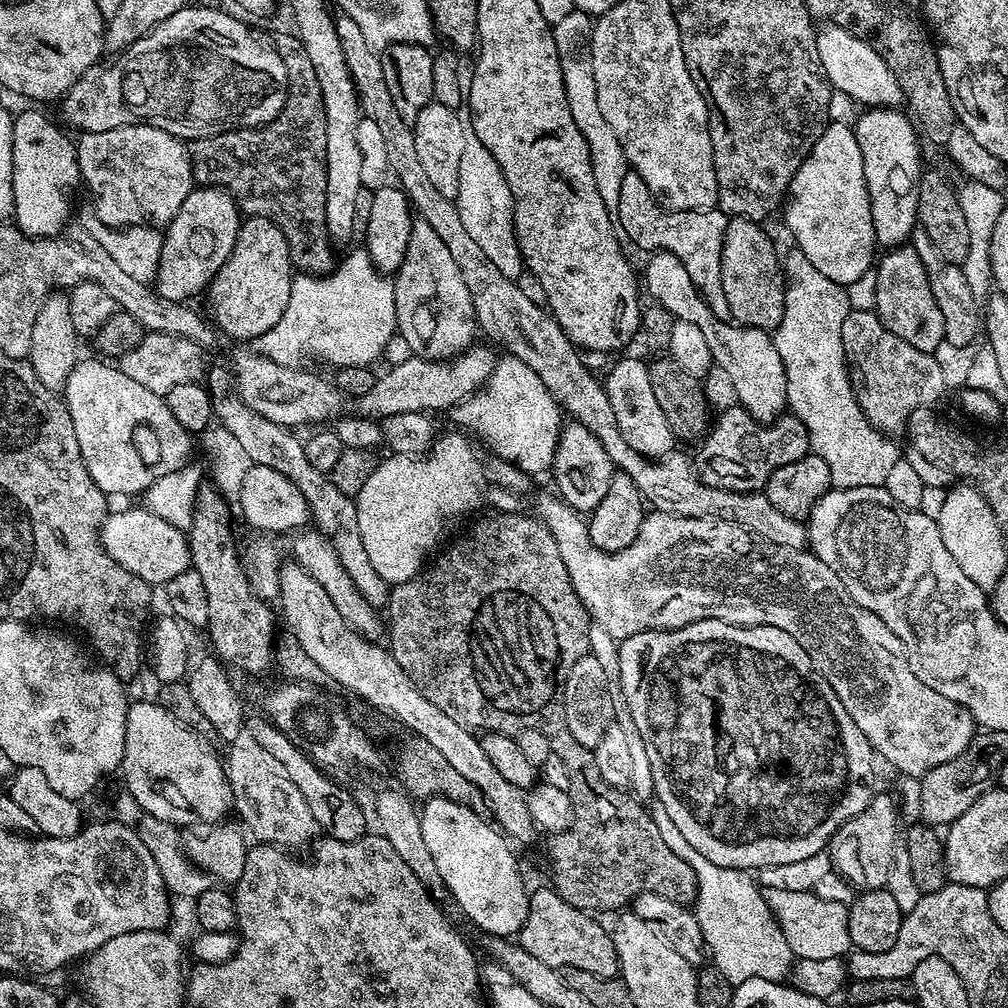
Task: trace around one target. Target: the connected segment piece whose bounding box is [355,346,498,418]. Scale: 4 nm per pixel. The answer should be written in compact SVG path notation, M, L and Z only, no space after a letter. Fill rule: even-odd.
M479 346L467 348L451 360L425 360L414 354L406 362L391 365L387 369L389 372L381 371L377 375L374 390L370 390L370 394L362 394L355 401L355 411L361 417L383 418L407 412L433 414L443 408L452 408L455 404L456 407L463 405L490 378L497 359L497 353Z

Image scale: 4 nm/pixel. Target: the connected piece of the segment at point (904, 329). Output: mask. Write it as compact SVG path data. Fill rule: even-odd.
M911 246L893 248L879 257L875 273L878 294L874 311L886 330L898 334L902 342L910 342L914 350L935 353L937 346L944 343L942 310L938 310L938 302L934 302L930 278L926 278L922 258L918 258Z

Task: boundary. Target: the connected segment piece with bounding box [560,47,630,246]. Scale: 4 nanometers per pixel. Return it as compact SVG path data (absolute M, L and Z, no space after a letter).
M576 47L569 51L560 51L562 66L562 82L566 86L566 106L570 106L570 115L574 117L574 126L582 130L582 138L586 138L586 146L590 150L590 166L594 170L594 186L598 186L598 194L606 206L606 214L610 214L610 226L614 226L614 234L621 246L628 244L626 230L622 230L622 221L618 218L618 189L622 186L622 178L630 171L628 159L622 150L622 142L607 124L602 110L598 106L598 86L594 82L592 65L587 59L580 57L581 49Z

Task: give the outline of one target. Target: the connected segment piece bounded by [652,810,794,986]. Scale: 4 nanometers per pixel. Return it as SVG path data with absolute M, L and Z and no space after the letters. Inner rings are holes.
M653 811L652 820L658 826L666 846L670 846L670 850L674 850L674 854L678 854L678 858L682 858L694 870L696 875L694 911L698 918L698 926L704 939L707 955L710 957L711 967L717 968L734 986L746 982L750 978L783 981L794 967L794 957L790 950L790 942L786 942L786 934L782 934L770 906L766 906L761 885L756 885L748 877L751 875L745 869L714 866L714 862L710 862L710 858L698 854L698 850L694 850L694 846L690 846L690 842L686 842L686 838L682 838L682 833L668 821L668 817L664 815L663 811Z

